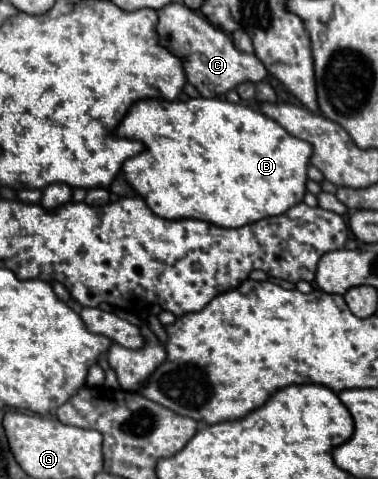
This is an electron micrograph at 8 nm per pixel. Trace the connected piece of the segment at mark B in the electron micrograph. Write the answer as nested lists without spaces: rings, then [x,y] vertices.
[[[193,98],[189,102],[139,100],[131,106],[115,134],[147,146],[145,152],[123,164],[123,174],[147,206],[167,220],[195,218],[219,228],[241,228],[287,212],[299,204],[307,192],[307,168],[313,146],[291,136],[275,120],[259,110],[255,112],[247,104],[233,104],[219,98]]]

